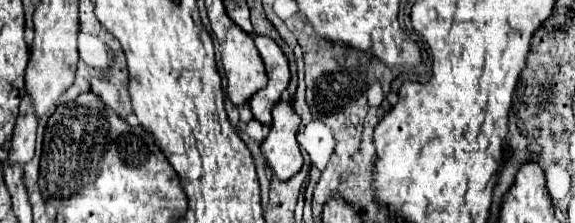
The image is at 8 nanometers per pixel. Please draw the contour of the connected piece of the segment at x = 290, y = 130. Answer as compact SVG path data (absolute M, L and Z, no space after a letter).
M280 101L272 109L272 129L260 145L260 153L266 159L270 171L280 179L288 181L302 169L302 153L296 141L300 117L294 113L290 103Z

